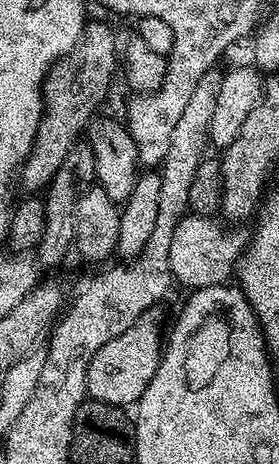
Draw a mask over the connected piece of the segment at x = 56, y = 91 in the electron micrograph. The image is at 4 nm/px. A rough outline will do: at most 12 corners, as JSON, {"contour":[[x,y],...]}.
{"contour":[[90,19],[41,84],[43,111],[19,169],[53,181],[119,68],[119,40]]}

